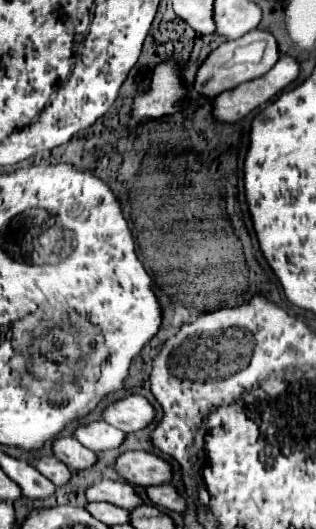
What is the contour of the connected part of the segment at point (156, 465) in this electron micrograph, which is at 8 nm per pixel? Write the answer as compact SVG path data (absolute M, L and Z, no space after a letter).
M132 450L132 452L120 454L116 460L116 472L126 482L142 486L142 488L172 484L174 480L172 464L144 450Z

